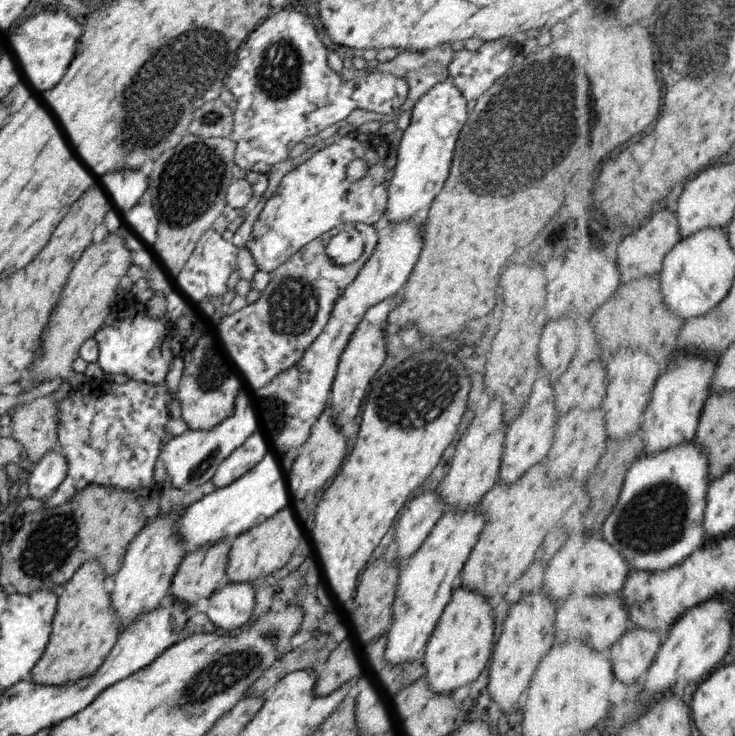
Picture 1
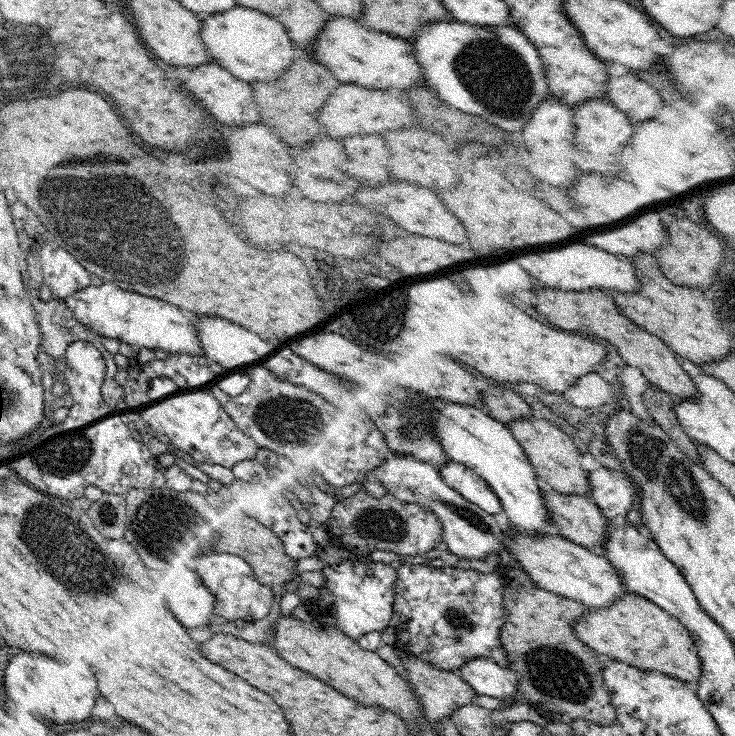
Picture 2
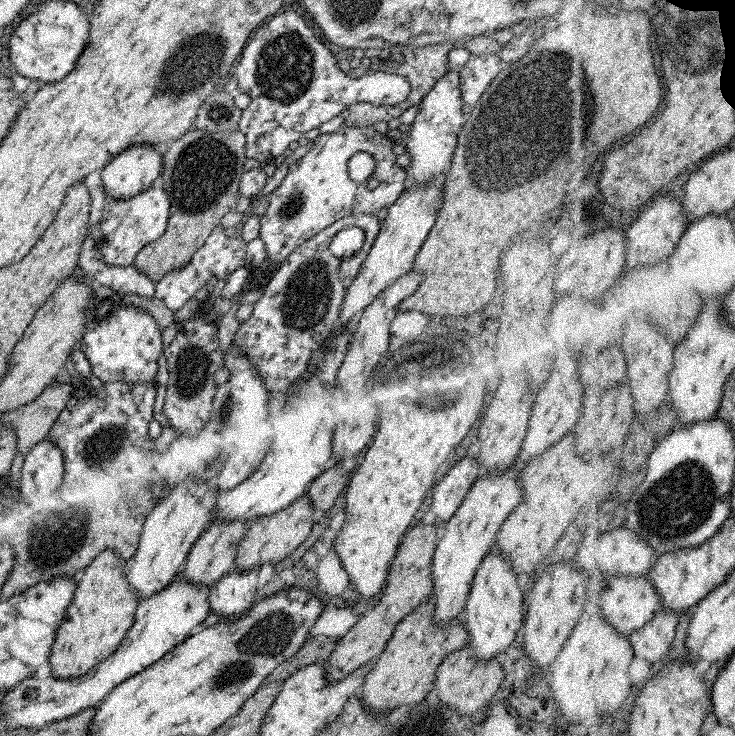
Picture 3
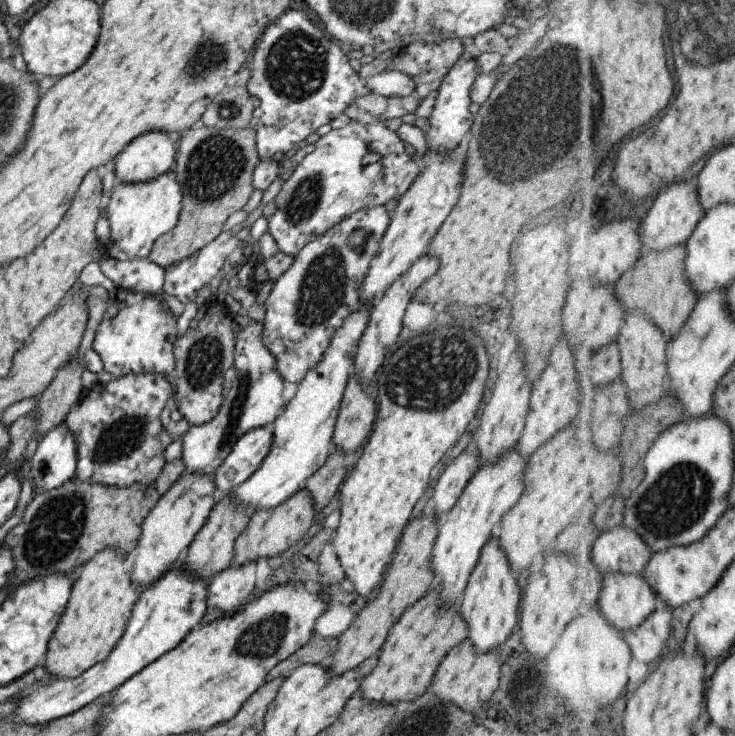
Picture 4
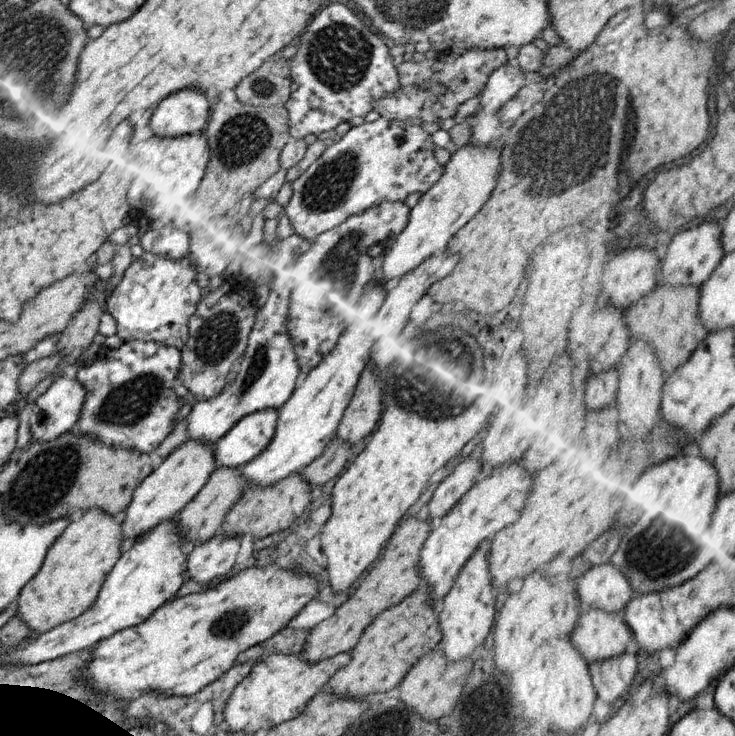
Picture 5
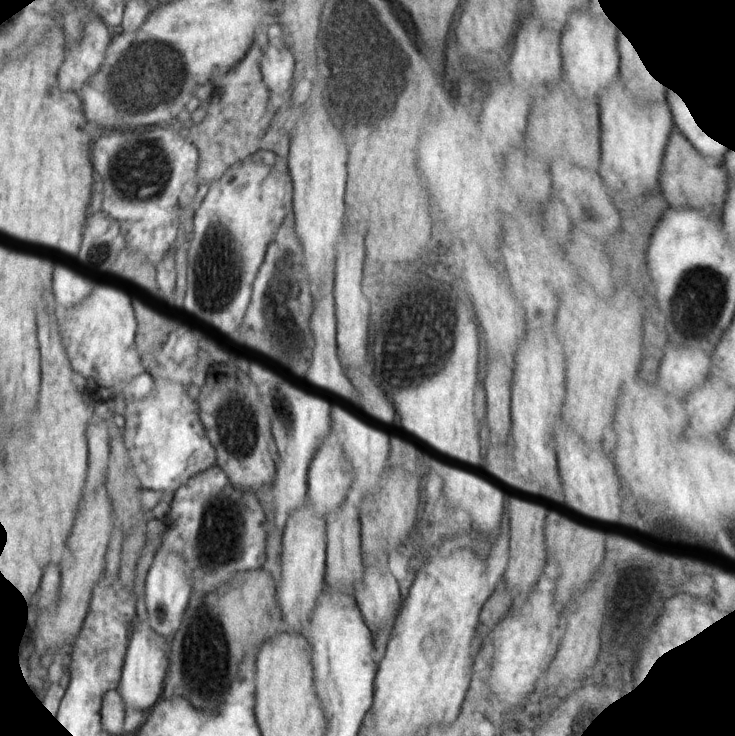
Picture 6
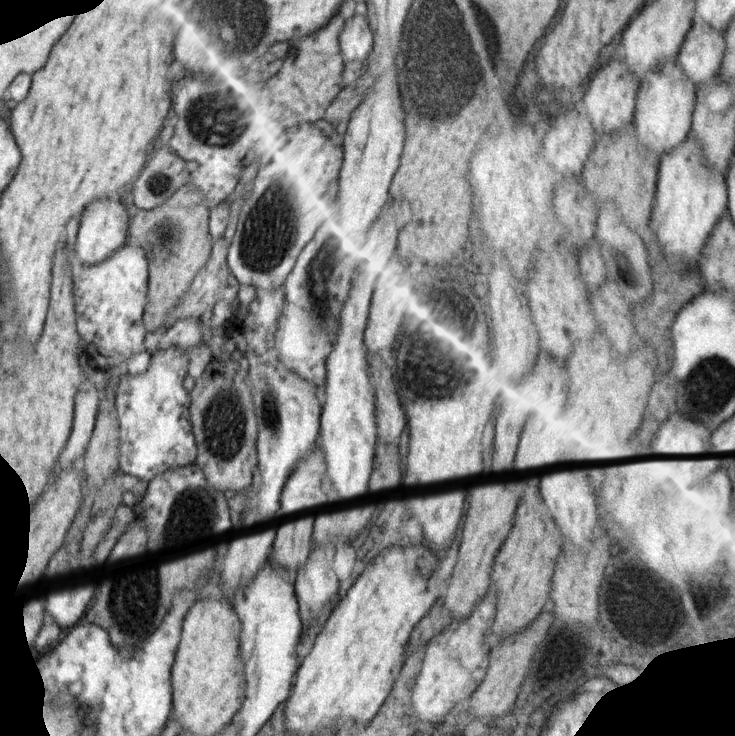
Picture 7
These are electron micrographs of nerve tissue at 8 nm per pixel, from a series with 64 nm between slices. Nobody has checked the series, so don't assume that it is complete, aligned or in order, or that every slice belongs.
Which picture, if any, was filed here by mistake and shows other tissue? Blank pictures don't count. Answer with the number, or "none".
none

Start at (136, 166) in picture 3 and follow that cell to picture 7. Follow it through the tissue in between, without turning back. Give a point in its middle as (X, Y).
(103, 224)

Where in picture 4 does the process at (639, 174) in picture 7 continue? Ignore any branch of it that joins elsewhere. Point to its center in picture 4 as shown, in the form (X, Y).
(659, 285)

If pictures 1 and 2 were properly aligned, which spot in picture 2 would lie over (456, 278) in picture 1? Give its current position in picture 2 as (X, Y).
(271, 294)

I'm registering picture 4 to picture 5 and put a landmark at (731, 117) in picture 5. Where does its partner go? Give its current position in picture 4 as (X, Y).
(696, 68)

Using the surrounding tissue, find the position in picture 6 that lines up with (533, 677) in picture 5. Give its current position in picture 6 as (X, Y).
(684, 499)

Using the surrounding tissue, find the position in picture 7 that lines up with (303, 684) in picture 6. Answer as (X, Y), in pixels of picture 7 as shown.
(224, 659)

